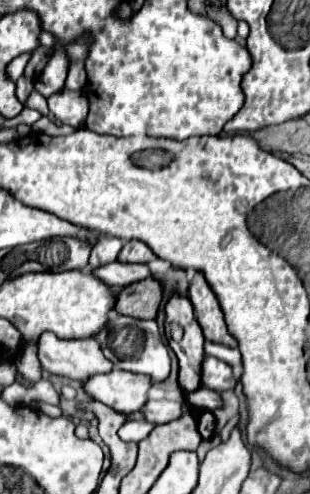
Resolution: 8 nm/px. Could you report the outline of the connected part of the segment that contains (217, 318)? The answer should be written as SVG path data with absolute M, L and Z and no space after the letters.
M201 271L195 273L195 277L189 285L189 299L195 307L195 317L203 329L205 339L223 343L227 347L237 347L237 339L229 333L229 329L225 325L221 305Z

